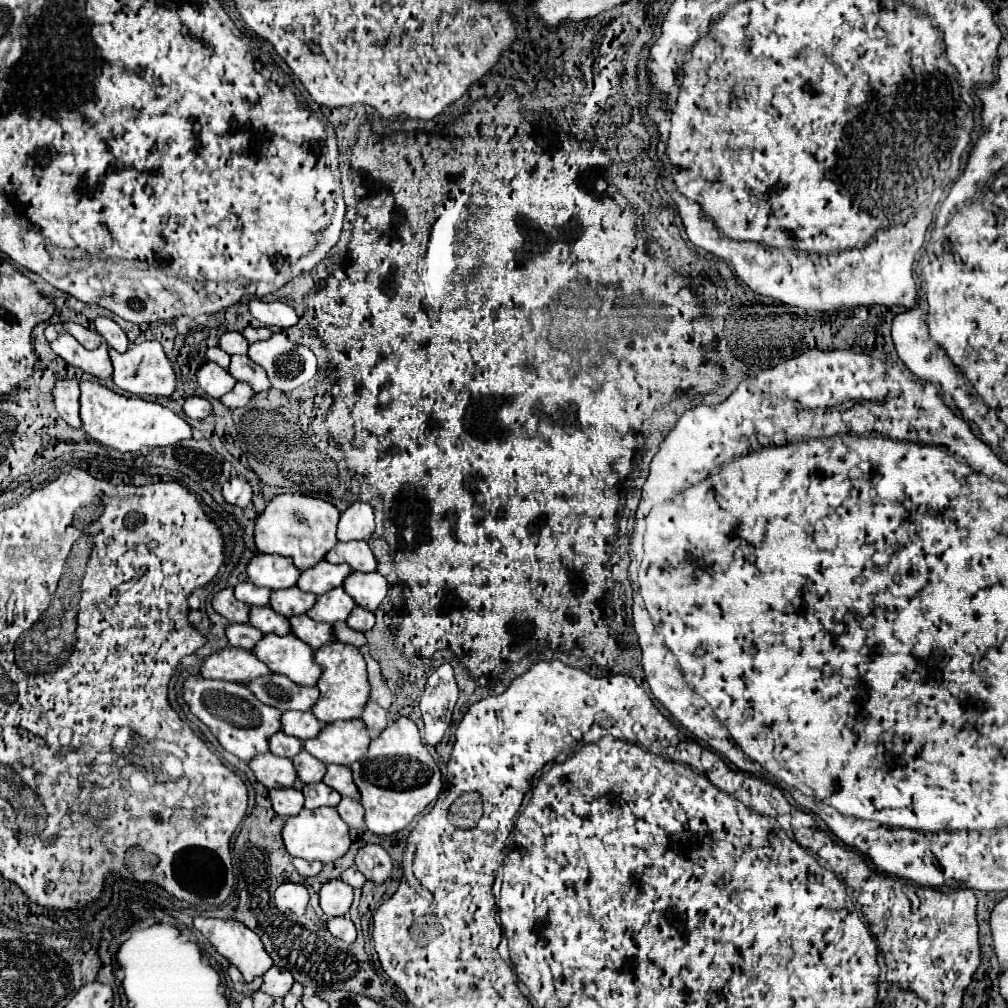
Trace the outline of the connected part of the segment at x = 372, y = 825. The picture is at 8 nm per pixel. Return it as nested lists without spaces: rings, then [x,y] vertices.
[[[406,717],[390,723],[380,737],[372,739],[366,757],[350,765],[350,769],[362,795],[360,803],[366,809],[366,829],[376,835],[394,835],[408,827],[442,789],[440,769],[422,743],[418,727]]]

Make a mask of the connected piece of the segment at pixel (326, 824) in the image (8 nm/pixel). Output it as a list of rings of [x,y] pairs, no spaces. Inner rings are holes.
[[[304,809],[298,817],[290,817],[282,829],[282,839],[286,845],[286,851],[292,857],[300,857],[306,861],[320,861],[320,863],[334,863],[352,845],[350,839],[350,827],[342,821],[336,809]]]

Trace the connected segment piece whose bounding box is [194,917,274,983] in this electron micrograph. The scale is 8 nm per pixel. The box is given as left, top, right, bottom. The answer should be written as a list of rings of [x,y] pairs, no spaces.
[[[196,917],[194,927],[214,945],[220,955],[240,969],[248,983],[254,977],[264,975],[274,965],[258,935],[244,923]]]

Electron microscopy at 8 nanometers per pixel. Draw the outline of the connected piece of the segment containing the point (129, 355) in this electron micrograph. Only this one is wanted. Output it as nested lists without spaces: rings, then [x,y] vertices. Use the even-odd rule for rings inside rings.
[[[142,341],[130,345],[126,353],[116,353],[110,349],[110,359],[114,365],[114,383],[122,391],[128,391],[132,395],[156,395],[156,397],[170,397],[176,389],[176,371],[172,369],[172,363],[168,361],[162,345],[158,341]]]

